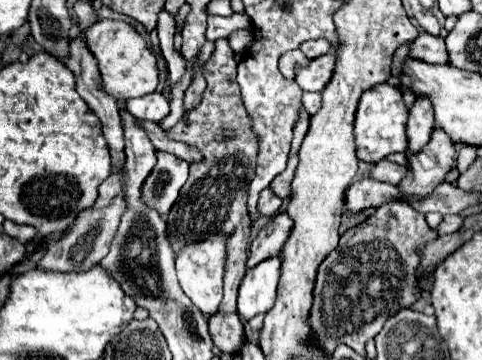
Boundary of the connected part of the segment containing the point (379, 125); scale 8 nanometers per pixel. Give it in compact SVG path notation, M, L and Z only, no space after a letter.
M380 83L362 93L356 109L354 121L354 141L356 141L356 155L360 161L378 163L386 155L396 151L406 151L406 119L408 111L402 101L402 91L388 83Z

